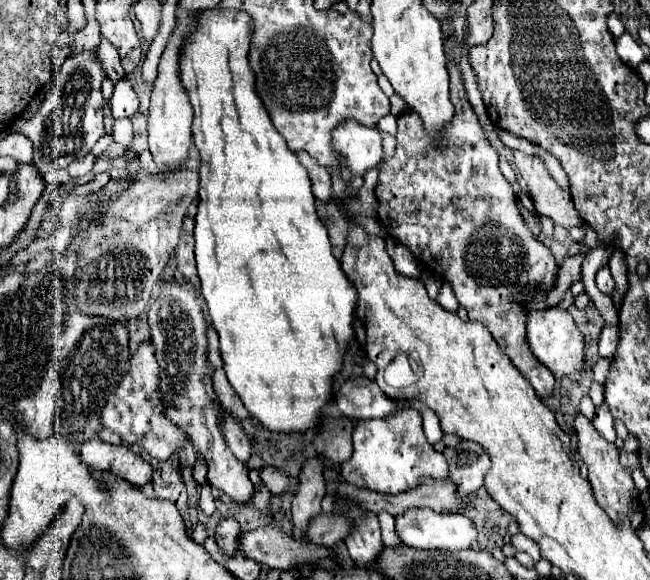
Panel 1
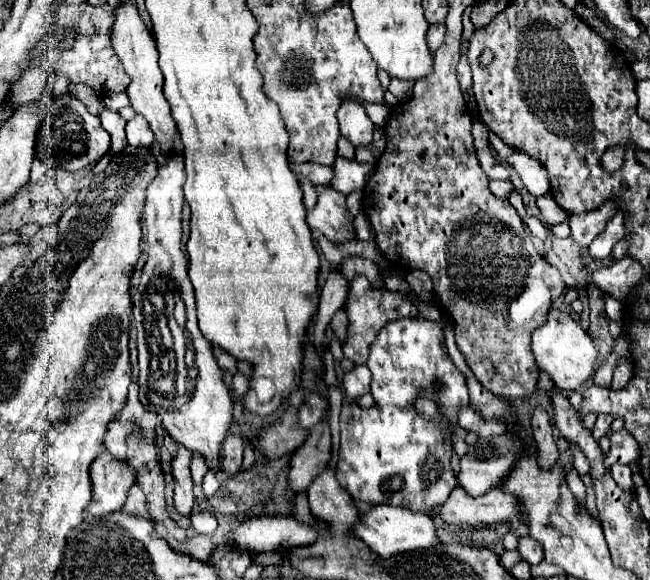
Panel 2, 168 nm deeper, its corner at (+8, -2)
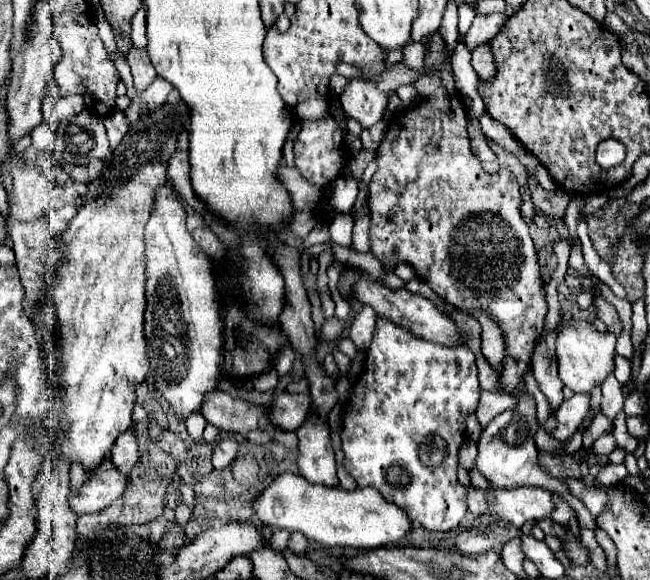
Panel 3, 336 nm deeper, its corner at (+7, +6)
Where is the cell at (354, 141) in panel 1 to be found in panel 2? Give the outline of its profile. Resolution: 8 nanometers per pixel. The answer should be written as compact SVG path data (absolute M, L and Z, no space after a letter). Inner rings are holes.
M342 104L336 116L338 116L338 124L340 124L340 134L344 138L348 138L354 148L370 146L374 124L362 106Z

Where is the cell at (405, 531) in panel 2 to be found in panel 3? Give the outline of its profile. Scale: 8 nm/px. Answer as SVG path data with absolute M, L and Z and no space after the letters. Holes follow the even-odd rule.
M283 472L279 474L259 496L253 498L251 502L253 516L261 524L285 528L291 532L301 532L311 540L317 540L323 546L351 546L351 548L377 548L377 546L387 546L387 544L399 544L403 536L409 532L411 522L399 506L393 502L387 502L381 498L381 494L373 488L355 488L355 490L343 490L341 486L325 486L325 484L311 484L305 478Z

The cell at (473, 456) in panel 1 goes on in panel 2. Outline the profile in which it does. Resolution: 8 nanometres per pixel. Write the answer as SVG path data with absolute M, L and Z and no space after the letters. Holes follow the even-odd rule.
M494 436L488 440L476 440L474 444L468 446L466 454L460 458L460 472L458 472L458 482L460 486L472 494L472 496L482 496L490 490L490 486L496 486L504 480L504 476L512 470L514 460L518 458L522 450L522 440L518 436Z

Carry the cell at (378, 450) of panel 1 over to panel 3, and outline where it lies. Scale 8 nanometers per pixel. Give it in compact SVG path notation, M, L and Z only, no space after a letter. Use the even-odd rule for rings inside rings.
M377 318L377 330L365 354L363 370L365 372L355 378L353 392L343 408L341 442L345 470L359 488L371 486L379 490L385 500L401 506L415 524L427 530L447 532L459 526L467 514L467 488L457 480L457 454L465 440L465 416L475 412L481 394L475 354L465 346L449 348L427 342L413 336L409 330L395 326L387 318ZM393 468L399 468L395 476L391 472Z

